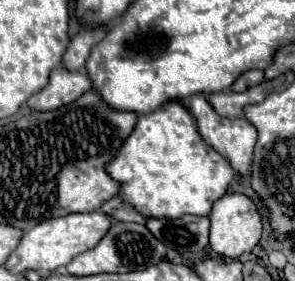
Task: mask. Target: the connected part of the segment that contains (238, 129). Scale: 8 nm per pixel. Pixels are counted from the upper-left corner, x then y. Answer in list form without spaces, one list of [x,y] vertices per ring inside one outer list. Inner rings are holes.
[[[195,94],[191,96],[191,104],[189,104],[189,110],[191,114],[197,118],[197,128],[203,136],[203,140],[213,146],[219,154],[223,154],[231,166],[235,168],[235,172],[239,176],[243,176],[245,172],[249,172],[249,166],[251,166],[251,160],[253,160],[253,150],[255,150],[255,142],[257,142],[257,130],[255,126],[247,120],[247,118],[223,118],[215,112],[215,108],[209,104],[207,96],[205,94]]]

